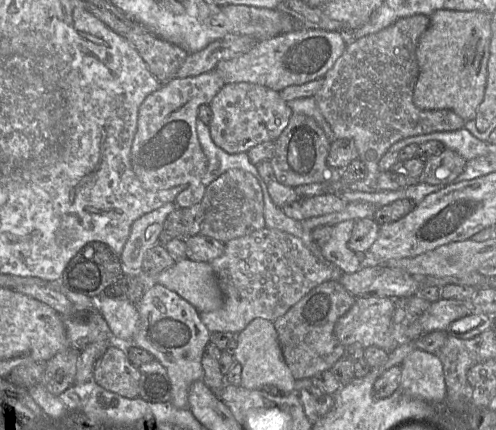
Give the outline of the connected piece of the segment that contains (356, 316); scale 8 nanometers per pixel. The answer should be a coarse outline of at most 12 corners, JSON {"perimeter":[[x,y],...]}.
{"perimeter":[[357,297],[334,326],[345,347],[389,352],[396,301]]}

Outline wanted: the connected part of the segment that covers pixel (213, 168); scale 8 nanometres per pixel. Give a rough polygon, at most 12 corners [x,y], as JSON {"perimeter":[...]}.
{"perimeter":[[199,118],[196,131],[208,160],[205,186],[229,169],[261,179],[247,152],[230,154],[211,138]]}

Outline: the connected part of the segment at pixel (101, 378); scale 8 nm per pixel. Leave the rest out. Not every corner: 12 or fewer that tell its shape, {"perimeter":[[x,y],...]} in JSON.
{"perimeter":[[113,342],[92,378],[123,397],[139,396],[139,369]]}

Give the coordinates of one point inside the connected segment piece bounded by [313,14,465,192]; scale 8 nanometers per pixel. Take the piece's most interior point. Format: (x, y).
(367, 96)

